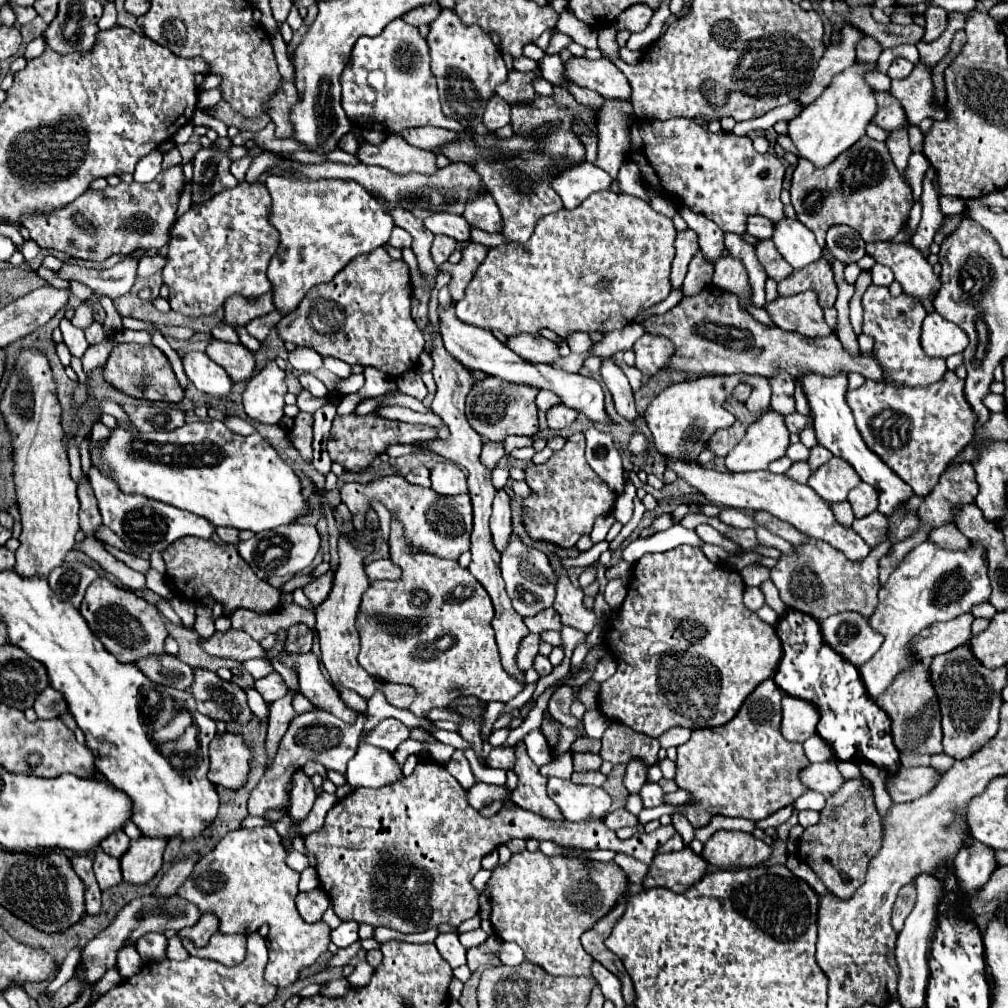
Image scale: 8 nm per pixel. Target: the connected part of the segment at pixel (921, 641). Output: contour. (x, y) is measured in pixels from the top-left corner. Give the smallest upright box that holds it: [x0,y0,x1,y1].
[915,612,975,660]

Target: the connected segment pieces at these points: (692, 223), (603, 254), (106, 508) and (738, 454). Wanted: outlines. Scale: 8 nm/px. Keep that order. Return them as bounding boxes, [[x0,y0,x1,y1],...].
[[675,202,723,264],[455,194,675,338],[89,466,215,552],[725,410,789,472]]

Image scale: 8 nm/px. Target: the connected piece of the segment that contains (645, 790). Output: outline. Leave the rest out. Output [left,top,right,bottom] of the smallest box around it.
[639,782,665,808]

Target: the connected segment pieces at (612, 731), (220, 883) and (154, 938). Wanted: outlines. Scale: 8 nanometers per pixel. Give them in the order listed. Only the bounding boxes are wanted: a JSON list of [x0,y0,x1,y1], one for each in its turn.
[[599,722,661,766],[179,828,331,988],[137,932,167,962]]

